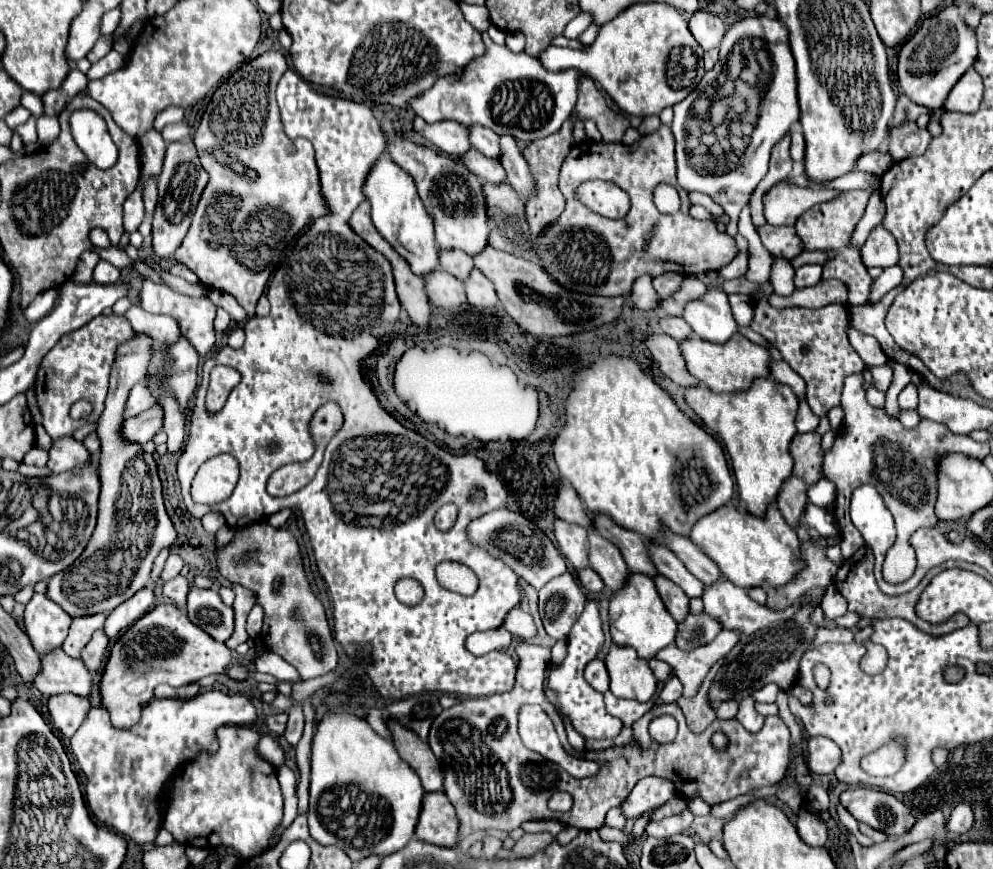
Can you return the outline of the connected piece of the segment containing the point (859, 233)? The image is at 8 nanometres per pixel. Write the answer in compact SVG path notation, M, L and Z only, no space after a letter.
M875 192L875 194L871 196L869 204L867 204L865 214L861 216L861 220L859 220L859 224L857 224L855 232L853 232L853 240L851 240L853 246L863 246L863 244L865 244L867 236L871 234L871 230L873 230L877 224L881 224L883 214L885 214L885 204L883 204L879 192Z

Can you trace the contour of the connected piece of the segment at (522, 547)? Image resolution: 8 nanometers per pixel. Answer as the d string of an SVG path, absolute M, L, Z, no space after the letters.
M507 508L493 510L473 520L467 532L475 544L487 548L495 558L503 560L519 578L523 578L535 590L541 590L551 578L567 572L565 558L561 558L561 552L553 546L553 542L537 526L533 526L527 518Z

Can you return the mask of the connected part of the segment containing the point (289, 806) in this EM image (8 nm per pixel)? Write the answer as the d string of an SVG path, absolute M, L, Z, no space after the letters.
M287 766L277 768L277 774L279 774L279 782L281 782L283 796L285 796L285 814L283 814L283 820L281 820L275 836L269 840L269 846L275 846L283 834L283 830L289 828L289 824L293 824L293 820L297 818L297 776Z

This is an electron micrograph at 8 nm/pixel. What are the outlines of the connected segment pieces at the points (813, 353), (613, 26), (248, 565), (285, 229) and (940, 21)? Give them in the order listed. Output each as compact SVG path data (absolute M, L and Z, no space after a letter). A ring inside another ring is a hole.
M767 296L753 298L751 328L773 342L787 364L805 380L807 402L817 416L825 416L831 408L839 406L843 380L847 374L863 372L865 364L853 350L847 338L848 308L845 304L827 304L817 309L803 307L771 308Z
M663 2L631 4L611 22L603 24L595 42L585 50L547 46L537 58L553 72L567 68L585 70L621 110L641 118L661 114L665 106L675 106L689 96L703 78L703 50L689 32L685 16Z
M255 522L237 530L235 540L217 552L217 570L227 580L249 588L257 604L263 608L261 638L265 648L279 654L285 662L295 666L303 680L323 676L337 666L337 648L325 618L325 610L317 596L311 592L303 572L303 560L295 536L289 530L273 528L267 522ZM249 554L249 562L237 562L235 558Z
M267 50L255 60L243 64L215 90L193 138L201 166L209 172L209 184L201 196L189 234L175 252L175 260L193 270L201 284L231 294L249 316L255 316L255 304L263 294L269 276L277 268L285 246L313 218L329 214L321 194L319 170L311 142L303 138L291 140L283 134L283 124L275 102L275 86L287 68L289 64L283 52Z
M949 4L937 16L923 20L917 34L913 34L899 52L899 88L907 94L915 104L921 104L929 110L943 110L943 102L957 80L965 74L967 68L973 66L977 58L977 40L975 32L967 28L963 18L959 16L959 8Z

